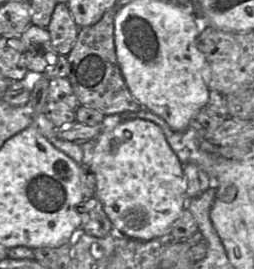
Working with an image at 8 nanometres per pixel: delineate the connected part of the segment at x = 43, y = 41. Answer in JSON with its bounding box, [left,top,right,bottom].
[18,24,59,74]

